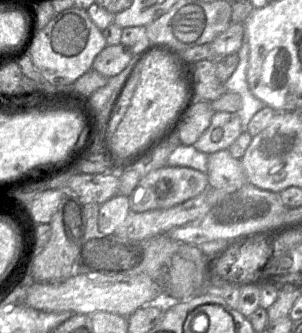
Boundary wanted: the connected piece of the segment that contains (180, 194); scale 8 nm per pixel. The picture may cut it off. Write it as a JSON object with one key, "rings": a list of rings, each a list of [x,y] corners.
{"rings":[[[165,165],[140,180],[128,196],[130,210],[140,213],[171,208],[208,188],[206,173],[188,167]]]}

